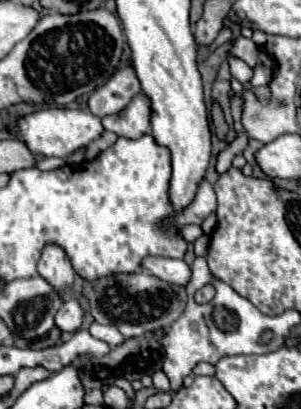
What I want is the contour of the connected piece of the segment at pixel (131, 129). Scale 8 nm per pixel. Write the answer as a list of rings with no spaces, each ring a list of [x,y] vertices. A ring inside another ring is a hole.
[[[139,92],[127,106],[127,110],[121,110],[119,114],[103,116],[103,126],[117,136],[125,138],[139,138],[149,132],[151,126],[151,100]]]

